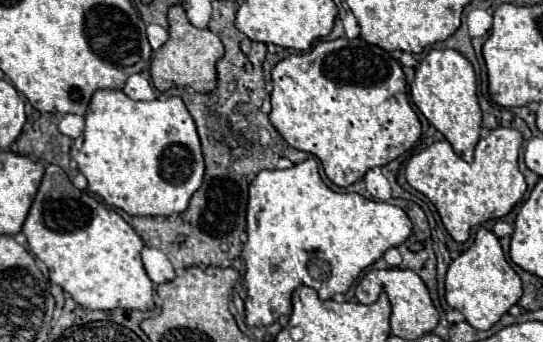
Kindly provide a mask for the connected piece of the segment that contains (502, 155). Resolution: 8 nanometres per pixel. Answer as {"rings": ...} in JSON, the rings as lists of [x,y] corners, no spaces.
{"rings":[[[493,129],[485,139],[479,139],[475,147],[475,161],[465,163],[451,147],[449,141],[437,141],[425,151],[413,155],[405,167],[407,183],[421,191],[437,207],[441,221],[449,235],[457,243],[469,239],[471,227],[489,219],[505,217],[517,201],[521,201],[527,185],[517,167],[521,149],[521,133],[515,129]]]}

